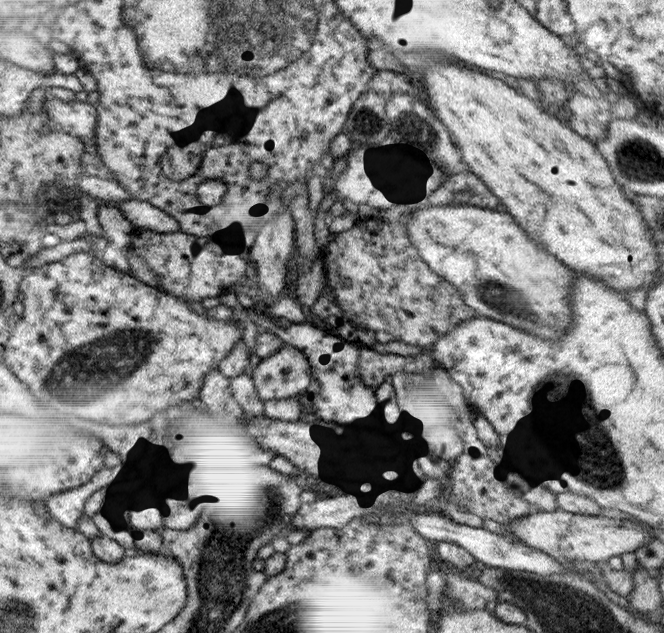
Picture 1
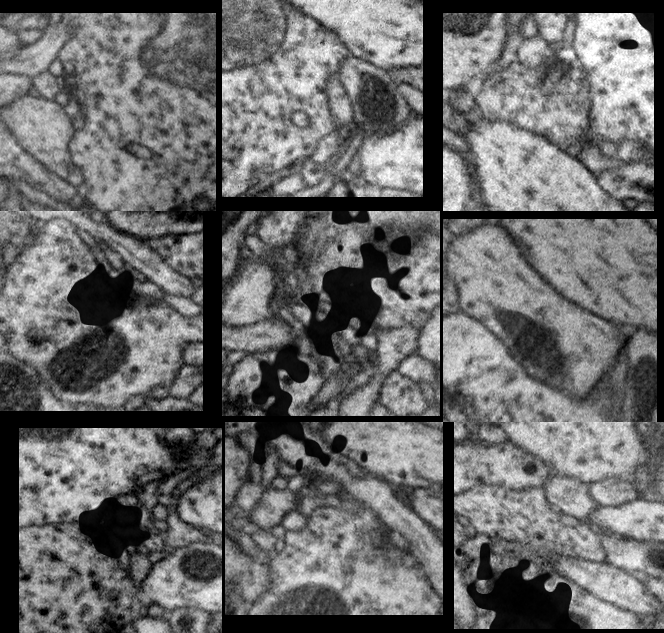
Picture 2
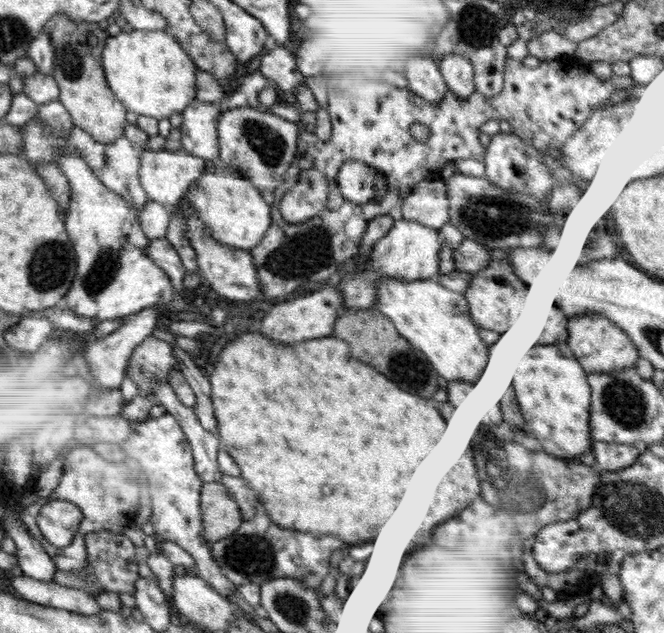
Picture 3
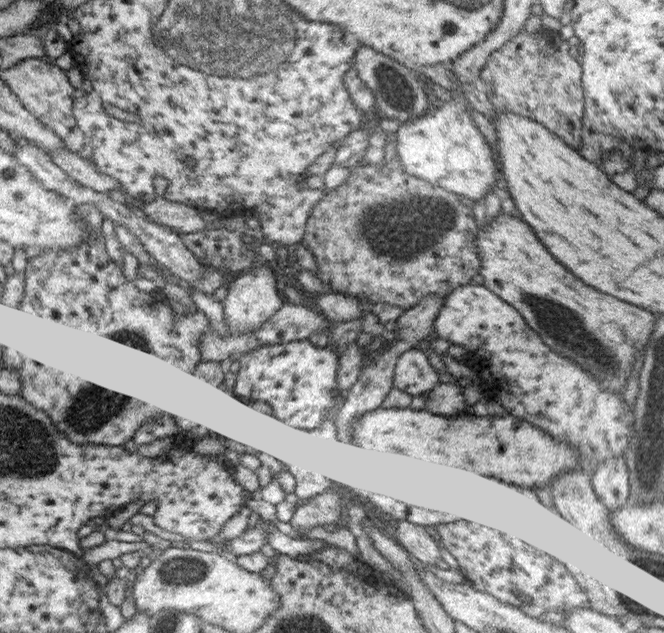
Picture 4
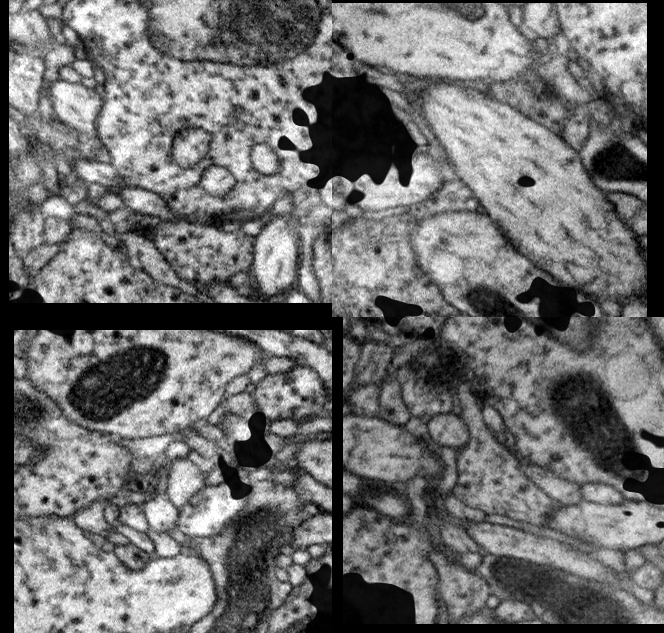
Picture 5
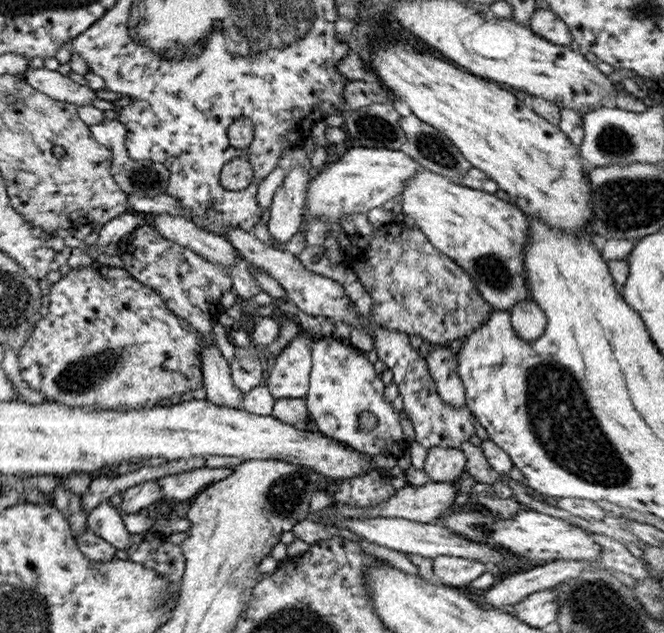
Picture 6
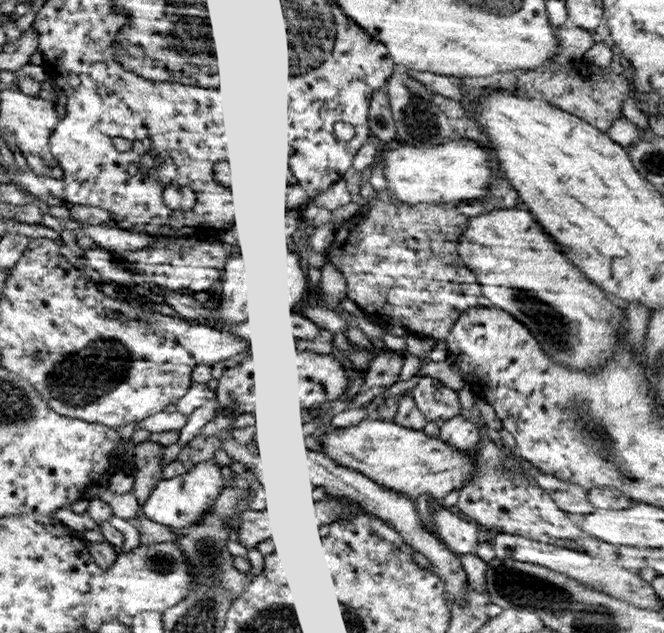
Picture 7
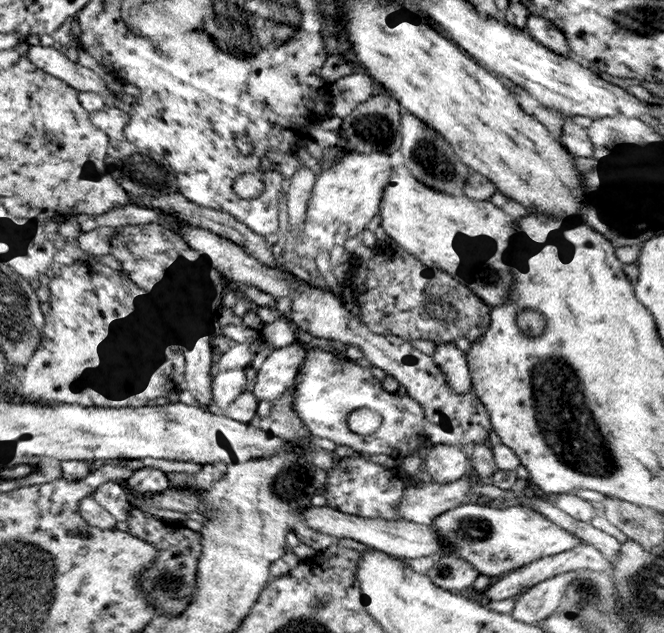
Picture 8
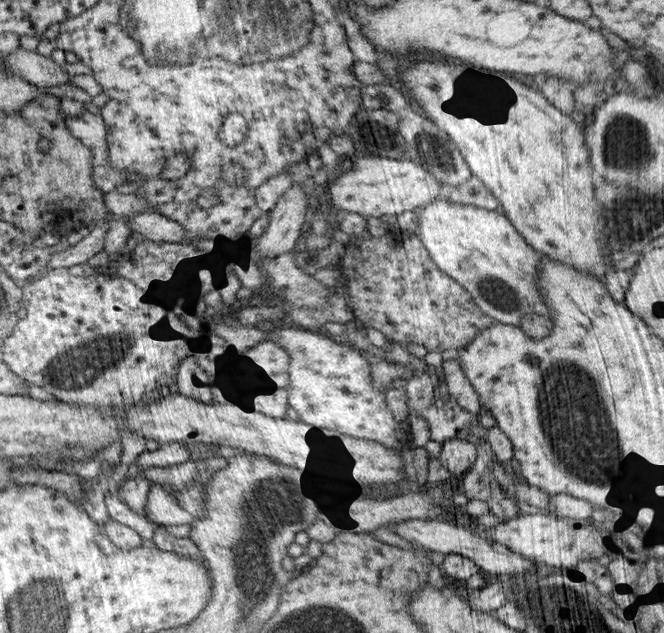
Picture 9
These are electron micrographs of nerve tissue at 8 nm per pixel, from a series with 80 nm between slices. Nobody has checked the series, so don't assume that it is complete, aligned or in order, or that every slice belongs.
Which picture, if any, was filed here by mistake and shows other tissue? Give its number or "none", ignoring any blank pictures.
3

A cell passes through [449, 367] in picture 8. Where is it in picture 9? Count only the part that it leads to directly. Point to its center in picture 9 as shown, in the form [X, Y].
[466, 396]

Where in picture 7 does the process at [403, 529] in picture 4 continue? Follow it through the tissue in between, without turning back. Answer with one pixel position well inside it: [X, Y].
[461, 537]

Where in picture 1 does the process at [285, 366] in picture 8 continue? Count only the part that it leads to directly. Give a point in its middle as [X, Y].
[286, 373]

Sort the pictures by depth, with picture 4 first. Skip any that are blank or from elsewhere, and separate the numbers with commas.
4, 2, 7, 5, 1, 9, 6, 8

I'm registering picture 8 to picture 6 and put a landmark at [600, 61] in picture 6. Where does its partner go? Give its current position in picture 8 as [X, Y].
[595, 70]

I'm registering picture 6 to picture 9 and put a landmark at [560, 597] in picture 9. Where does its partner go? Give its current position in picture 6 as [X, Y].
[592, 591]

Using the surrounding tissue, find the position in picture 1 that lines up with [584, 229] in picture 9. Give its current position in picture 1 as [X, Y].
[614, 229]

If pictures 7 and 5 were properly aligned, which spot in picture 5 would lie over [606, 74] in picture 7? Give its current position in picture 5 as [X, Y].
[564, 80]

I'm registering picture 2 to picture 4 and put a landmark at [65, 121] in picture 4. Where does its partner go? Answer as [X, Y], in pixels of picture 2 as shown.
[57, 156]

